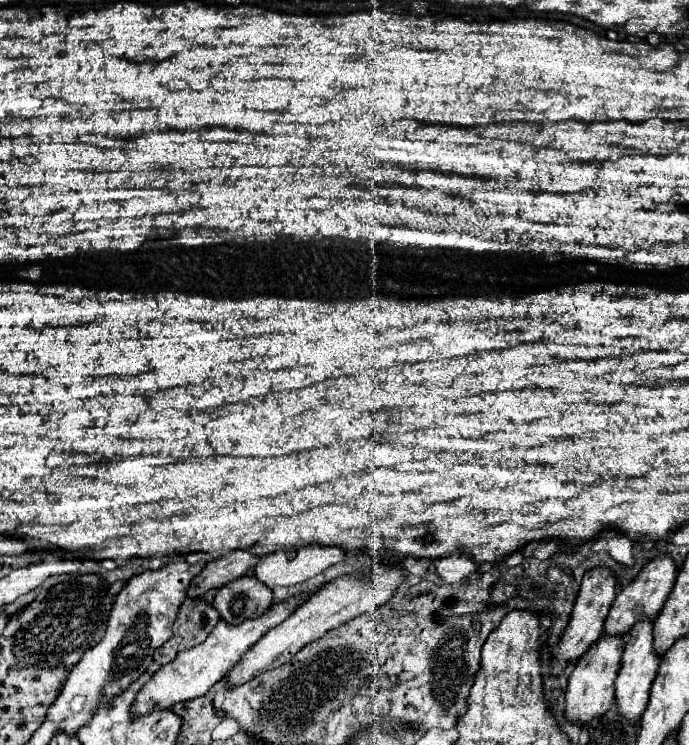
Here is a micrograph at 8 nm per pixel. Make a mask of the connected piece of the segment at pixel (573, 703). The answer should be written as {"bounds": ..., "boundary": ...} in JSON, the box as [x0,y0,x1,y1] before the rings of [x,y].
{"bounds":[567,635,623,725],"boundary":[[[601,635],[597,643],[589,647],[589,651],[577,661],[573,673],[569,675],[569,685],[567,685],[567,719],[581,723],[581,725],[591,725],[595,717],[601,717],[607,713],[607,709],[613,703],[615,691],[615,675],[619,673],[619,659],[623,657],[623,635]]]}

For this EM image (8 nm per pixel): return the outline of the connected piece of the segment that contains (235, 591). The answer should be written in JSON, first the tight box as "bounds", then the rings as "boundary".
{"bounds":[213,575,271,625],"boundary":[[[249,575],[225,583],[217,589],[217,595],[213,599],[213,605],[219,611],[221,619],[225,619],[229,625],[239,625],[245,619],[261,615],[269,609],[271,603],[271,589]]]}

